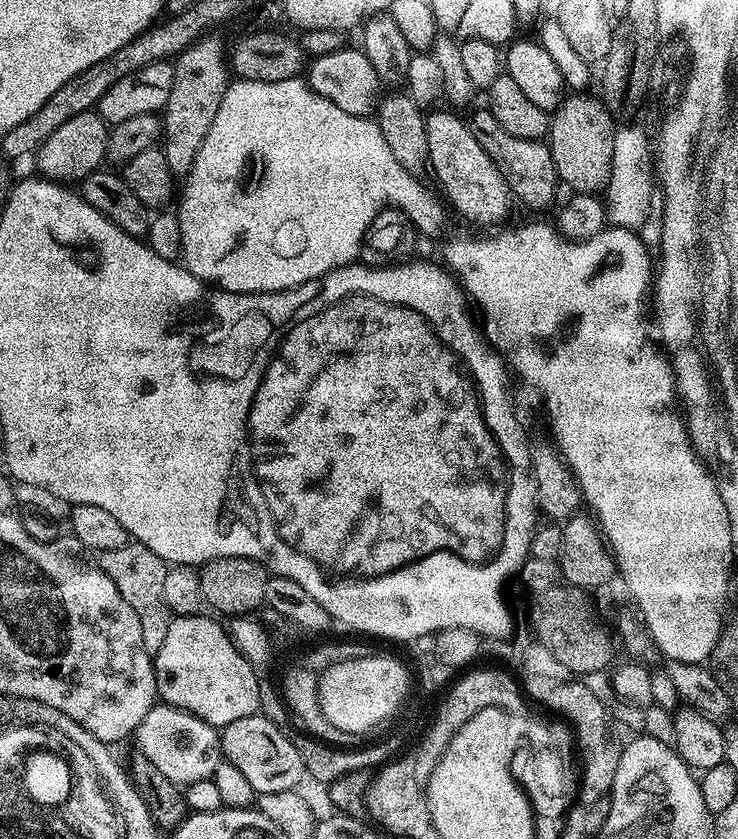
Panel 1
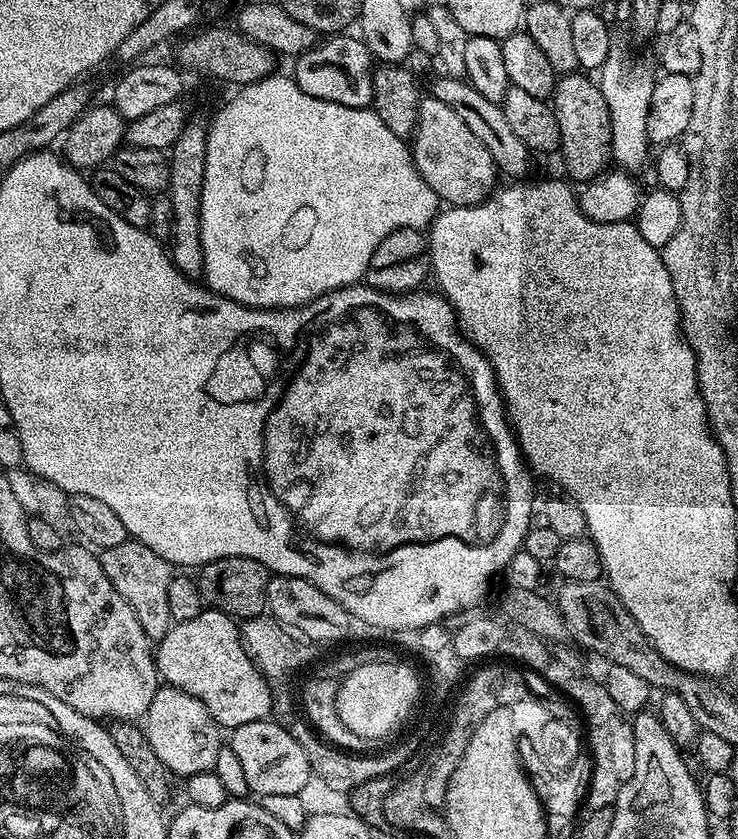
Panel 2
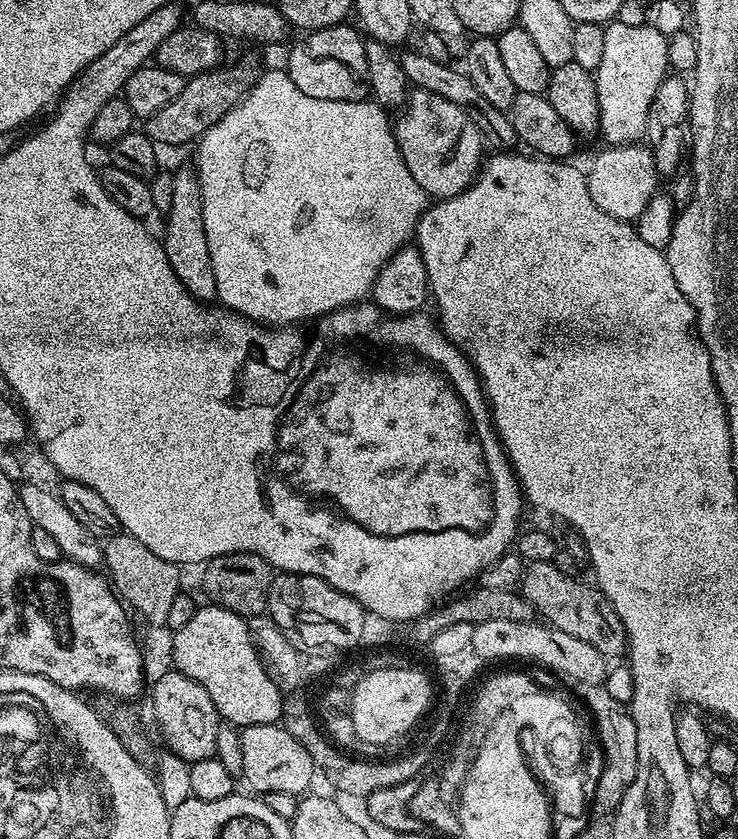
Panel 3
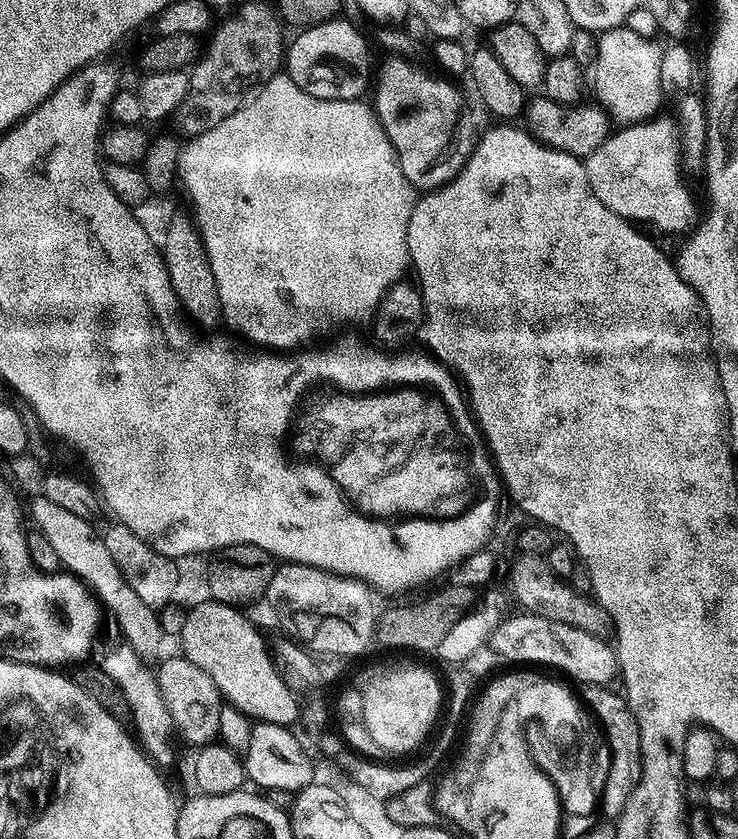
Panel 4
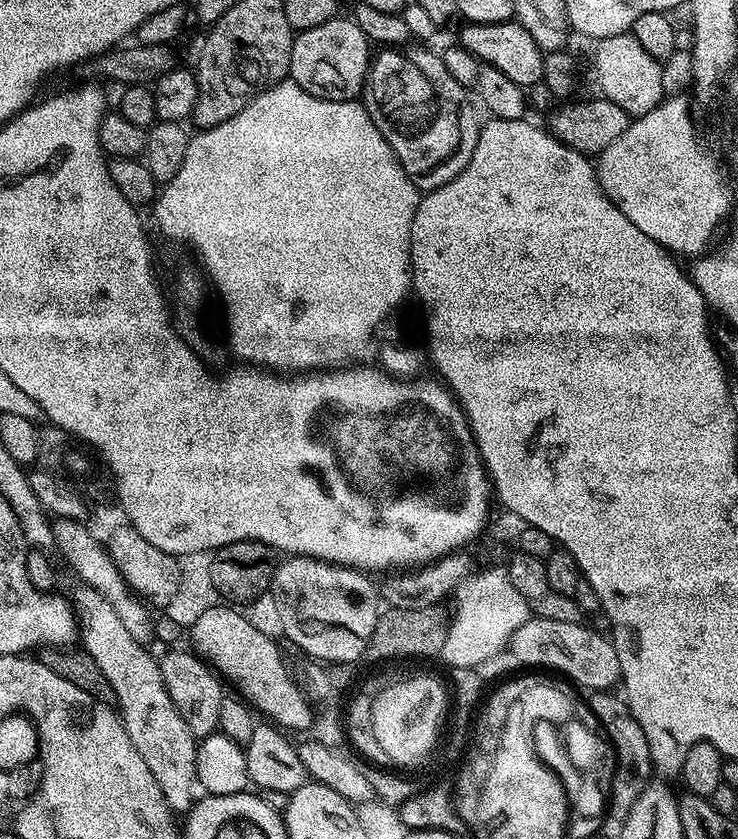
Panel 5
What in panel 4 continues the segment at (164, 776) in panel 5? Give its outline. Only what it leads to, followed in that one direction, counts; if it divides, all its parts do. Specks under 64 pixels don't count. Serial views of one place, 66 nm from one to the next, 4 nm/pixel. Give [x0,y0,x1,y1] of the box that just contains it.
[102,646,174,766]

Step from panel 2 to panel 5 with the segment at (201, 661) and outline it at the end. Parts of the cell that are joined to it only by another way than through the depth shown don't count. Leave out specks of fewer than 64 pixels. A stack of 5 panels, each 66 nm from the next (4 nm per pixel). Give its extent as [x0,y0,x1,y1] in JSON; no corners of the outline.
[190,606,312,730]

